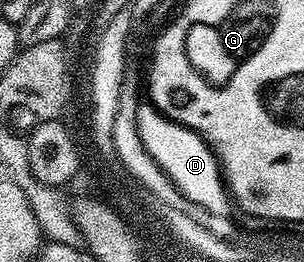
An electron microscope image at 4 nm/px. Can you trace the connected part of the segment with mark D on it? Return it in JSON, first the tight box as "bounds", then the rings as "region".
{"bounds":[137,101,233,219],"region":[[[140,101],[137,103],[137,127],[147,153],[192,206],[200,205],[207,215],[221,215],[233,219],[233,201],[219,189],[219,175],[223,175],[221,167],[225,165],[225,161],[221,159],[215,144],[207,141],[206,134],[197,131],[195,125],[188,121],[179,120],[177,117],[167,119],[159,107],[145,107]]]}

